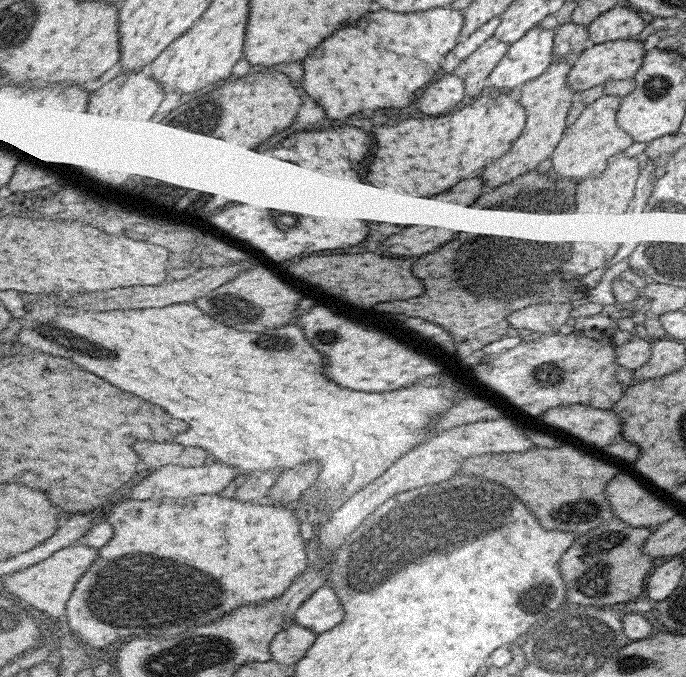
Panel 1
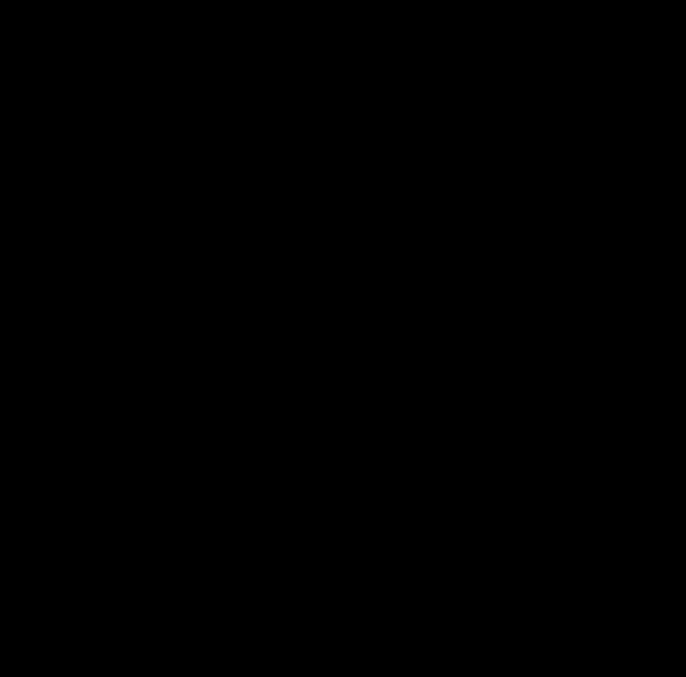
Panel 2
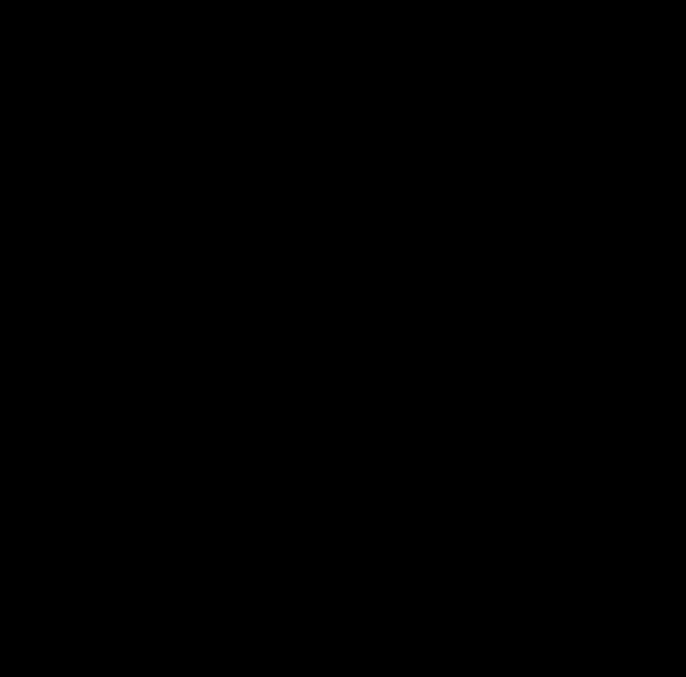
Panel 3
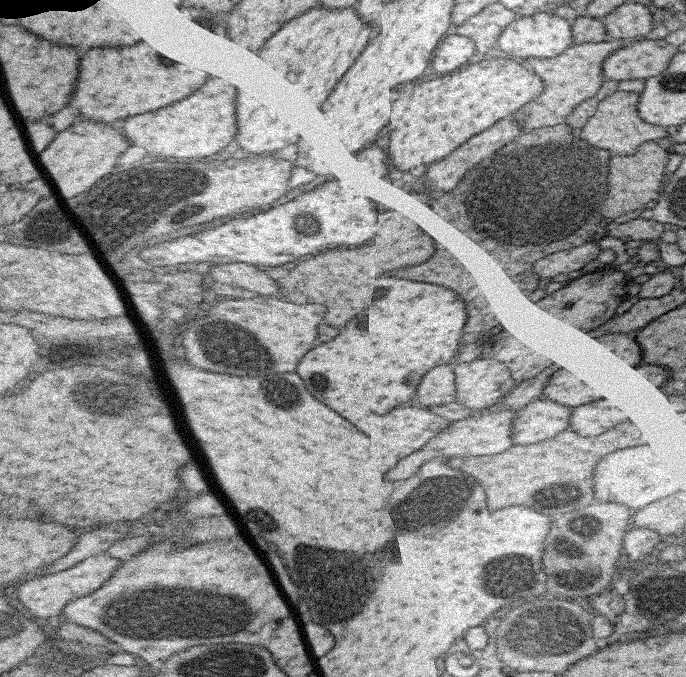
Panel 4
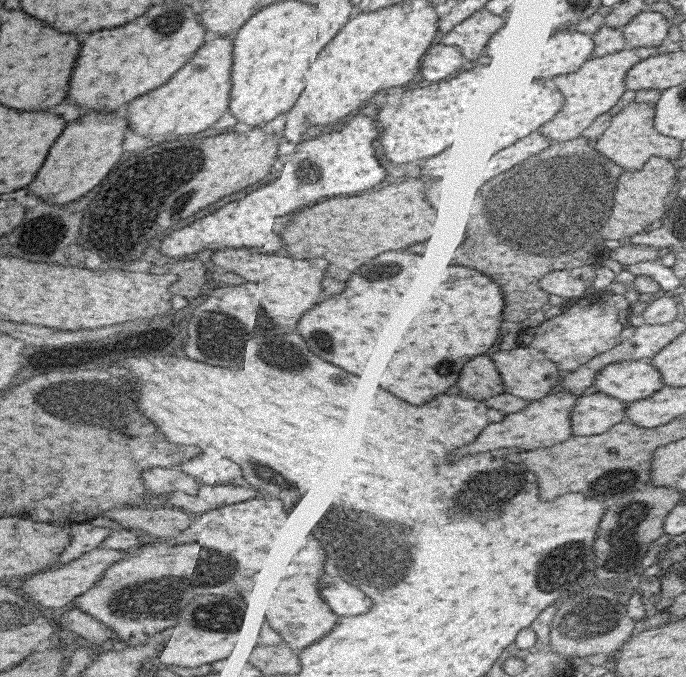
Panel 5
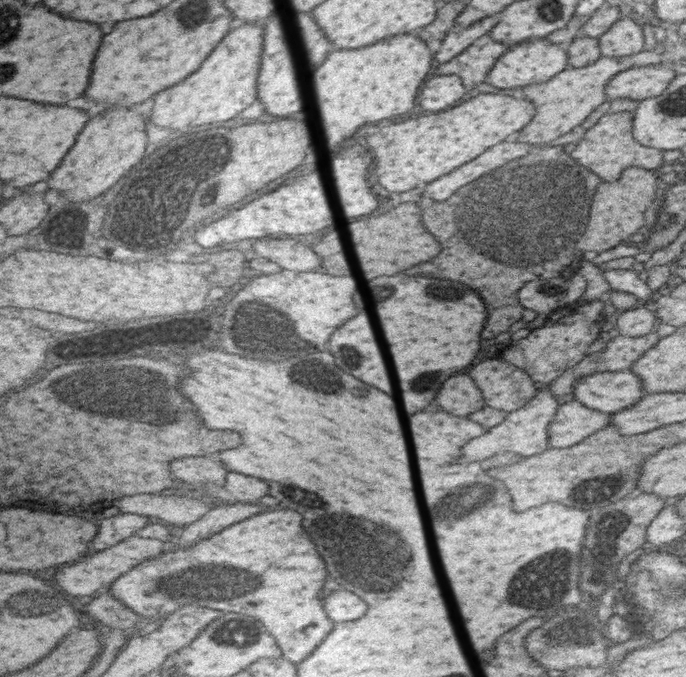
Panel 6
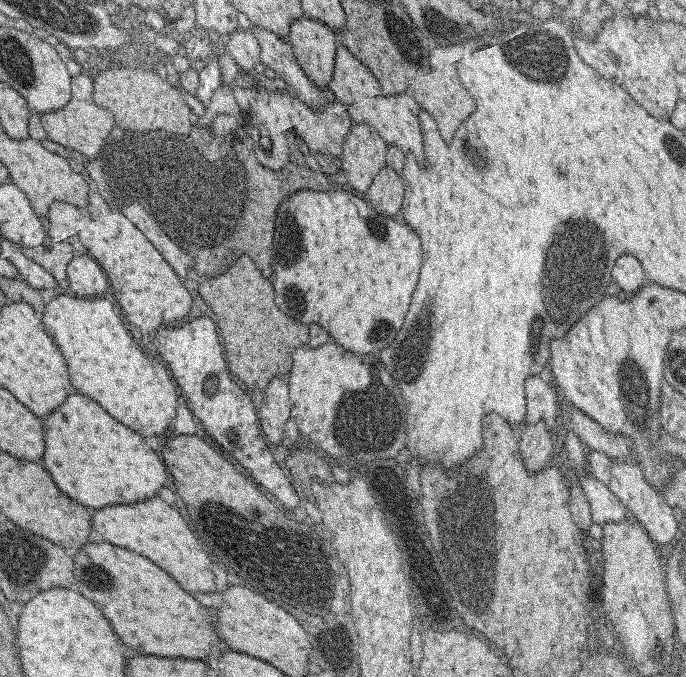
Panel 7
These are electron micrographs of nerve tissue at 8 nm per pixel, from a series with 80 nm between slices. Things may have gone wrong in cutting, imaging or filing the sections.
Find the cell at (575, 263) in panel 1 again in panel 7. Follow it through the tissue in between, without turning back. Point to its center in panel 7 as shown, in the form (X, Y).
(139, 99)

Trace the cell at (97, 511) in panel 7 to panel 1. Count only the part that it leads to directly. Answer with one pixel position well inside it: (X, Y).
(206, 56)

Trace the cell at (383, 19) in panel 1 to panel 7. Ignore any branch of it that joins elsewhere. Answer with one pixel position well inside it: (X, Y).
(102, 359)

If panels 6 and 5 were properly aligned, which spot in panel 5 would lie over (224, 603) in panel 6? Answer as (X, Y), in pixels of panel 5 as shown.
(214, 587)

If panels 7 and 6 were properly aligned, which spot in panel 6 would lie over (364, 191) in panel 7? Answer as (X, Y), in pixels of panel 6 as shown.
(472, 376)

